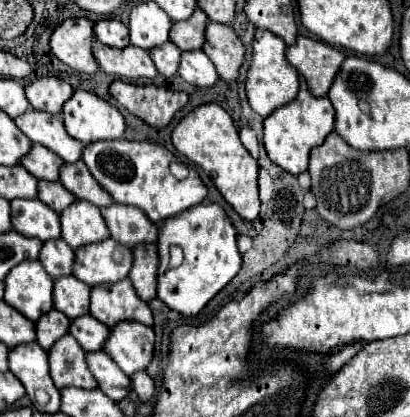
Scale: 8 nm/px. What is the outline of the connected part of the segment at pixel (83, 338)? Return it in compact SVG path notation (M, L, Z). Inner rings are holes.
M87 314L83 318L71 320L69 334L77 338L77 342L81 344L81 348L85 352L99 352L99 350L103 350L103 346L105 346L111 332L105 324L97 322L93 316Z

